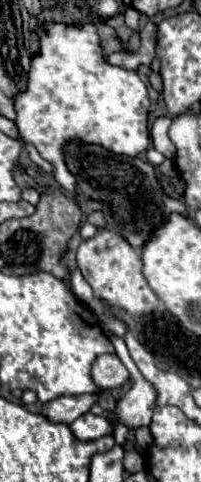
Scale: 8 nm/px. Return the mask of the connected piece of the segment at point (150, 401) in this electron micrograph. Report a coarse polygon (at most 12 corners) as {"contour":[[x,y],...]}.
{"contour":[[143,376],[117,402],[111,426],[149,426],[157,392]]}

